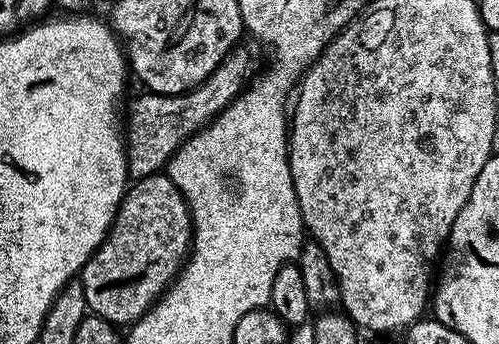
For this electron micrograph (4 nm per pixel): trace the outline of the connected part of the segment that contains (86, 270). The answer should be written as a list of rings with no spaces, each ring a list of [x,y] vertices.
[[[168,173],[152,174],[138,178],[126,189],[125,199],[117,210],[109,234],[101,246],[81,269],[79,281],[83,284],[83,296],[87,296],[89,310],[118,328],[137,322],[153,307],[154,302],[169,289],[169,283],[181,272],[191,250],[191,219],[189,205],[175,188]]]

